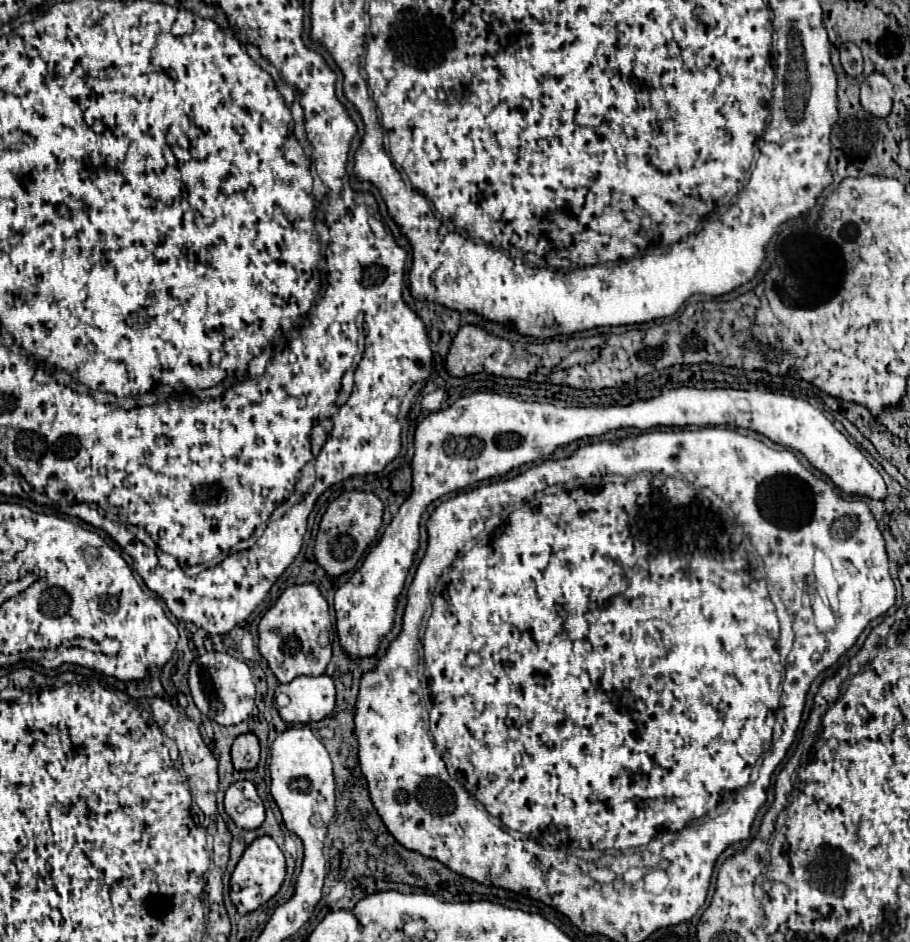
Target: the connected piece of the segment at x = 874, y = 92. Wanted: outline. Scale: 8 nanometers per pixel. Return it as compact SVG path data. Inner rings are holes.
M882 73L868 75L860 85L860 103L870 115L886 117L892 109L892 97L892 83Z

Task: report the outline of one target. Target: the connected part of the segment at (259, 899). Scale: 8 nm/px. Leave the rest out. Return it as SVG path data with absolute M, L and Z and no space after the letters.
M256 837L248 849L244 851L242 859L238 861L232 879L230 879L230 899L240 915L246 915L254 909L258 909L262 903L266 903L270 897L274 897L284 881L284 855L280 847L274 843L272 837Z

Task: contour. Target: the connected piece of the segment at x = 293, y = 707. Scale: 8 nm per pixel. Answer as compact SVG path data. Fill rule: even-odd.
M300 675L286 685L278 685L276 693L290 697L290 705L280 709L280 717L292 725L320 721L332 715L336 707L336 689L328 675Z

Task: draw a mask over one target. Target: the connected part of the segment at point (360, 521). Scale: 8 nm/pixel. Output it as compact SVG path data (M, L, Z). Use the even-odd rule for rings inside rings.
M344 491L338 499L334 499L318 527L316 543L314 543L314 557L318 565L328 575L342 575L358 565L358 561L364 557L370 543L376 539L378 529L382 525L384 505L374 493L366 491Z

